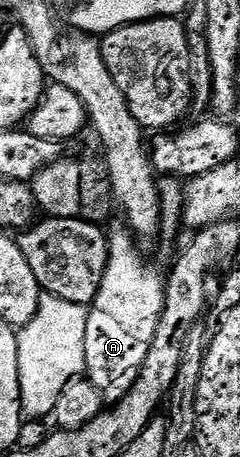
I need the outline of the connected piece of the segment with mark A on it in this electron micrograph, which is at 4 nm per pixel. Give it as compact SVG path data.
M128 227L108 229L109 261L97 297L89 308L85 339L85 372L102 397L119 401L135 382L155 338L165 306L166 277L145 261Z

